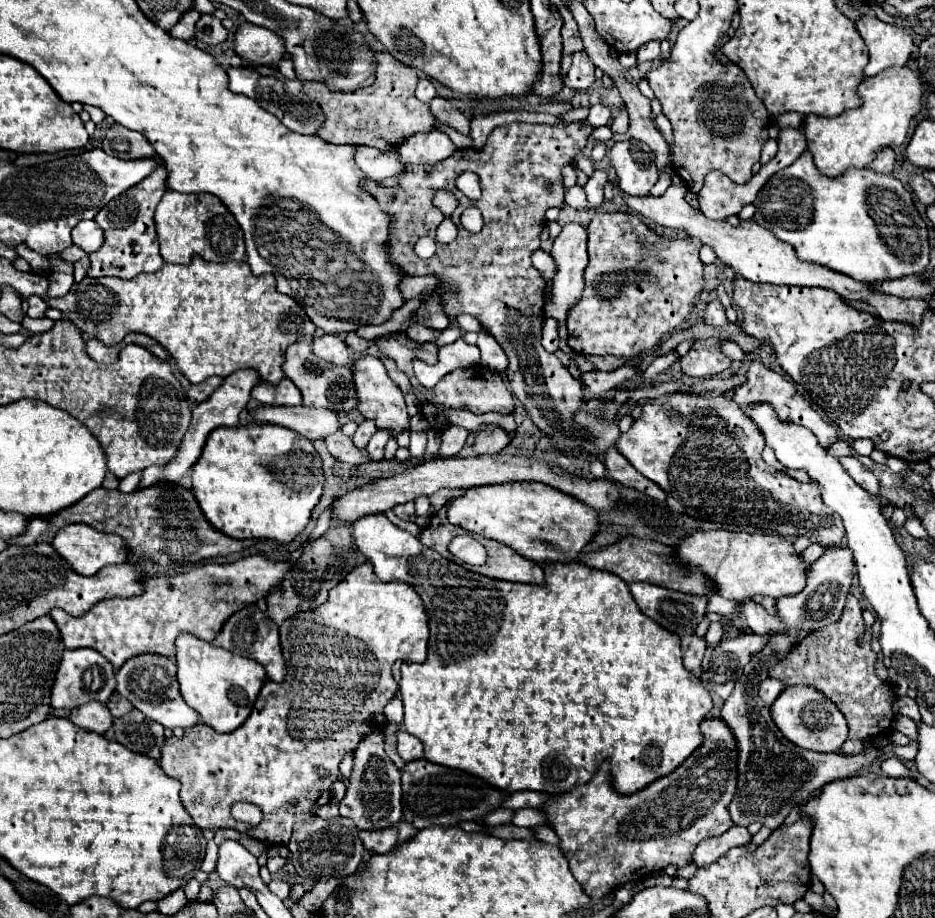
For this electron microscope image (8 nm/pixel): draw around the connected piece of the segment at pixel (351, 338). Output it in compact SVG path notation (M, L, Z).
M352 332L352 334L348 334L346 336L346 340L344 340L356 354L362 354L366 348L368 348L368 342L366 340L362 340L360 336L356 336L356 332Z

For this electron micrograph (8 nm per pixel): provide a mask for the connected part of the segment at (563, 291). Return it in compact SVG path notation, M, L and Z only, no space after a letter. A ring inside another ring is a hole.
M566 224L562 226L562 232L558 234L558 238L554 240L554 246L552 246L552 252L550 252L558 264L558 272L556 272L556 278L554 278L554 290L552 290L552 300L548 302L548 316L556 318L556 320L566 320L566 314L568 310L578 302L580 294L582 294L582 288L584 288L584 268L588 264L588 254L586 254L586 228L580 226L580 224Z

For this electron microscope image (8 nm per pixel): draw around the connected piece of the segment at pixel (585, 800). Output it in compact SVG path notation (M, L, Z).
M722 718L704 720L704 722L700 724L700 730L702 730L702 736L704 736L704 742L700 744L700 748L696 748L696 750L690 754L690 758L686 758L672 774L666 774L666 778L658 778L656 782L648 784L648 788L638 790L636 794L620 794L620 792L616 792L616 788L614 788L614 784L612 784L612 776L610 776L610 766L608 766L608 762L606 762L606 764L602 764L602 766L598 768L598 772L594 774L594 778L592 778L590 782L586 782L586 784L582 784L582 786L576 786L574 790L556 796L554 800L548 802L548 808L544 808L544 812L548 810L548 822L550 822L550 826L556 830L556 834L558 834L560 840L562 840L560 848L562 848L562 852L566 854L566 858L568 858L568 862L570 862L570 870L572 870L574 878L582 884L584 892L586 892L590 898L600 900L604 894L612 892L616 886L620 886L620 884L624 884L624 882L634 882L634 880L638 880L638 878L642 878L642 876L648 876L648 874L654 874L654 872L662 872L662 870L664 870L666 866L670 866L670 864L676 866L676 868L682 868L682 866L686 866L686 864L692 862L694 850L696 850L696 846L698 846L702 840L712 838L712 836L720 836L720 834L724 834L728 828L732 828L732 818L730 818L730 814L728 814L728 804L730 804L732 798L734 798L736 782L738 782L738 770L736 770L738 746L736 746L736 738L734 738L732 730L728 730L728 724L726 724Z

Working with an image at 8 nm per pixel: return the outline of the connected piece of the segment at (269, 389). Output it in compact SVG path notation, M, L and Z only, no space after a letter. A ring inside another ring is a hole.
M284 378L278 386L268 386L268 382L260 382L252 390L252 398L260 404L274 404L274 406L298 406L302 404L300 390Z

